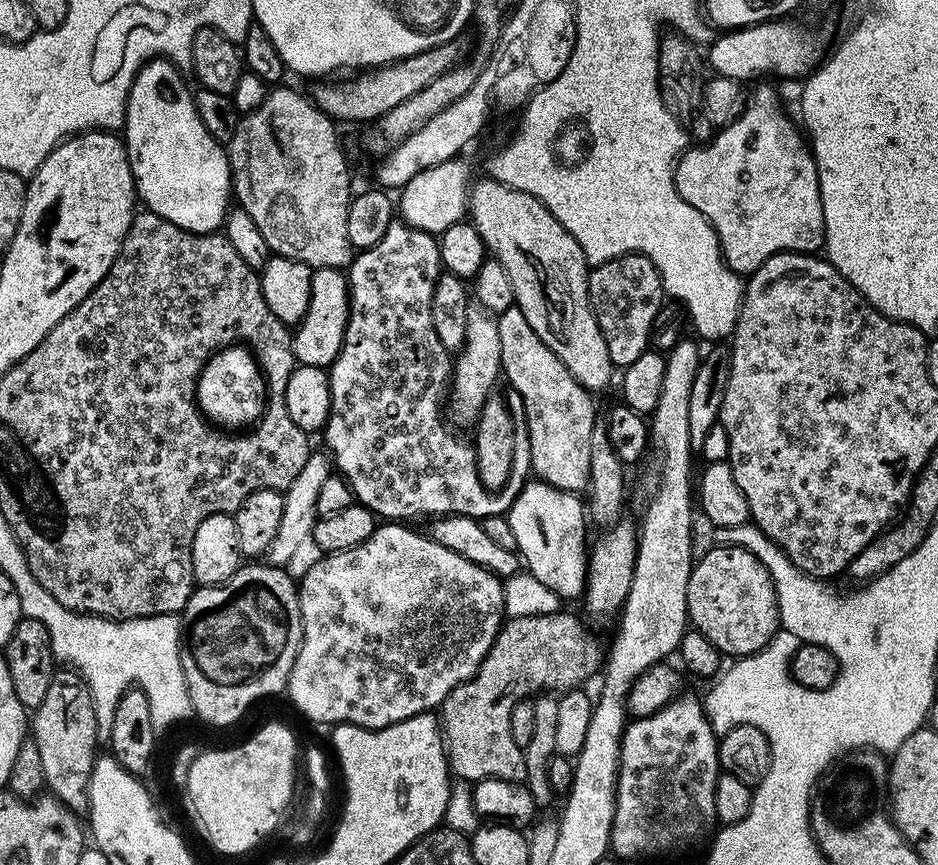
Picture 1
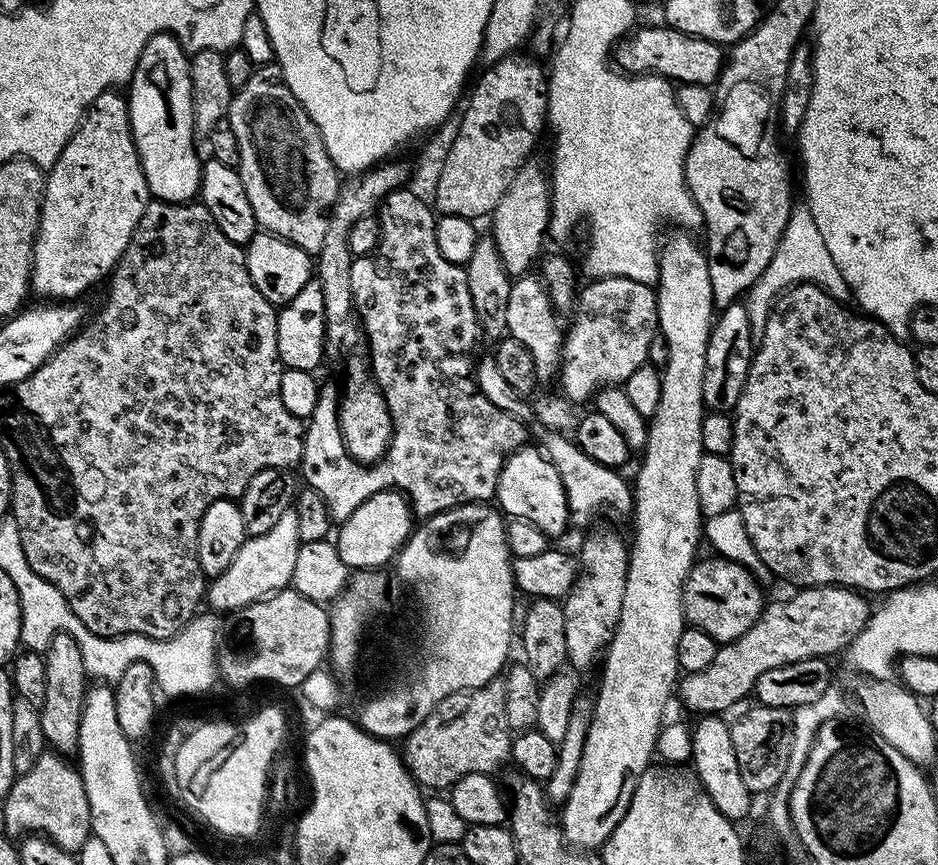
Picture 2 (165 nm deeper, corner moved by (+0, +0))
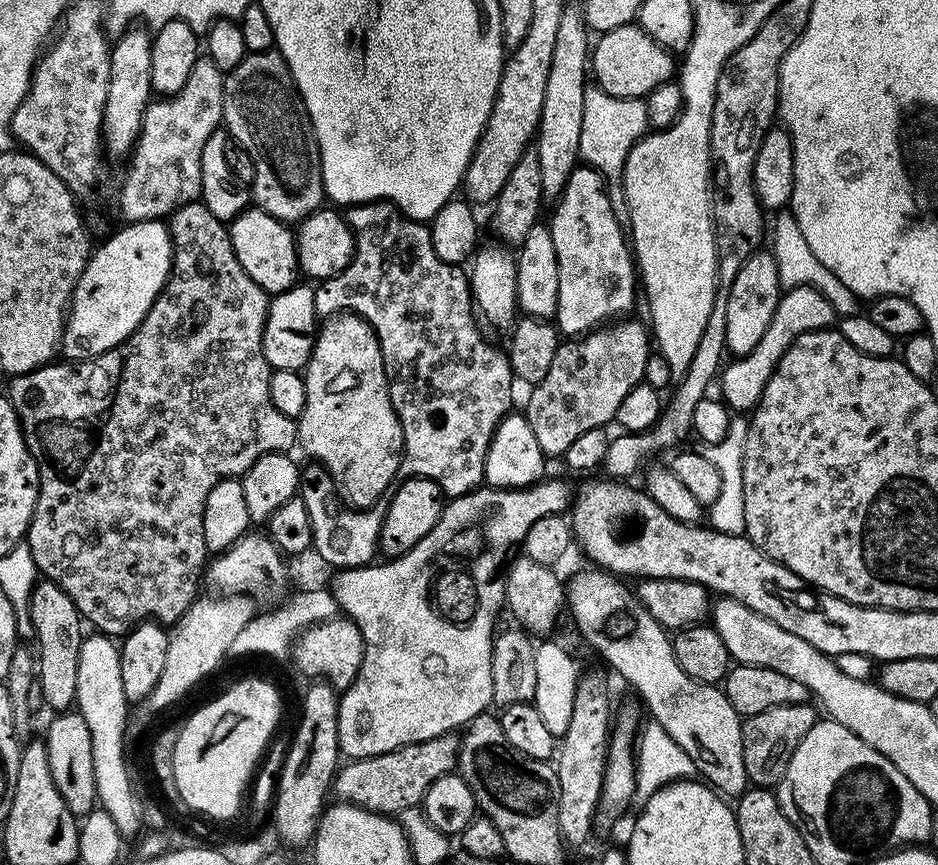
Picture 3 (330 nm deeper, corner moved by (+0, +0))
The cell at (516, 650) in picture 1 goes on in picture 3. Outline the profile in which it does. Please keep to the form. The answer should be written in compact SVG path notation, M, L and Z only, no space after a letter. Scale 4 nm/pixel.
M449 734L447 736L439 736L438 738L430 738L421 744L407 744L398 750L390 750L386 754L378 754L377 756L367 756L361 760L353 760L345 763L343 767L337 771L334 777L335 795L337 792L337 794L340 795L337 797L358 804L361 808L365 808L371 812L399 814L399 812L407 808L417 807L417 805L423 801L426 790L428 790L438 778L449 775L449 773L457 767L459 751L459 739L457 739L455 735Z

